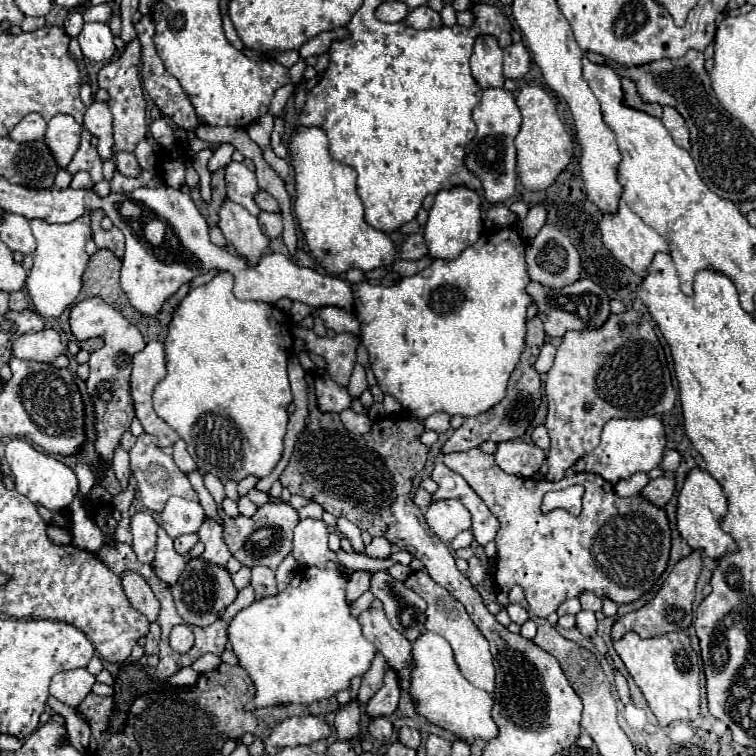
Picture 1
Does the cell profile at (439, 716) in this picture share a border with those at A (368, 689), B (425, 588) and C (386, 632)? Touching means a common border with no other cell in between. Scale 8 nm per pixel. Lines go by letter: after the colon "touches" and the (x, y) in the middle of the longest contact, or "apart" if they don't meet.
A: apart
B: touches (455, 661)
C: touches (410, 666)

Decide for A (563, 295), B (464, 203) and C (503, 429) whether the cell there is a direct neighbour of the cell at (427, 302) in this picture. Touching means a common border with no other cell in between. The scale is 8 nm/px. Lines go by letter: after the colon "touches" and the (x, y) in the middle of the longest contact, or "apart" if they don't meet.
A: touches (527, 292)
B: touches (462, 250)
C: touches (509, 377)

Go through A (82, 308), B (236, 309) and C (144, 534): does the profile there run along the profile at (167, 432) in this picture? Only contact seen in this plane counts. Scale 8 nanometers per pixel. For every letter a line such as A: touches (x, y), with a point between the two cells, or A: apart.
A: touches (129, 380)
B: touches (152, 396)
C: apart

